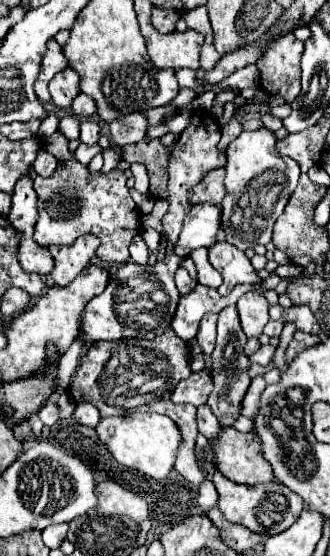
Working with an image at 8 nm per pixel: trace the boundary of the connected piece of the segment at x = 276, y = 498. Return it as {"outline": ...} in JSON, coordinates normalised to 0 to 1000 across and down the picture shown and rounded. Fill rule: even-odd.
{"outline":[[[648,847],[642,869],[655,872],[655,883],[667,890],[661,915],[679,923],[679,930],[697,941],[733,944],[733,948],[745,948],[745,951],[758,951],[770,959],[794,959],[794,962],[855,959],[861,951],[873,951],[879,944],[891,944],[891,933],[921,915],[921,901],[891,883],[830,887],[806,872],[776,872],[776,876],[721,872],[721,869],[703,869],[697,862],[679,862],[679,854],[667,854],[667,847]]]}

